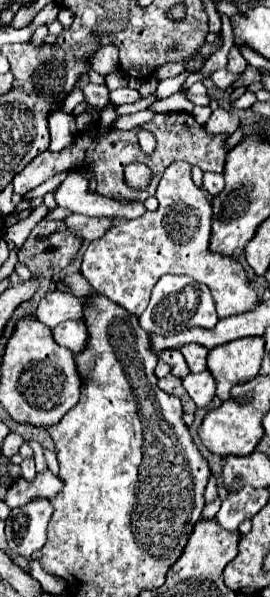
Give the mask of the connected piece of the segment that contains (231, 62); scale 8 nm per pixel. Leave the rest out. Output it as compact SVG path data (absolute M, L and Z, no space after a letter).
M234 46L234 48L230 50L230 54L228 54L228 66L226 66L226 70L232 72L232 74L236 74L236 76L240 76L240 74L246 70L246 66L248 66L246 58L244 58L244 56L240 54L240 50Z

